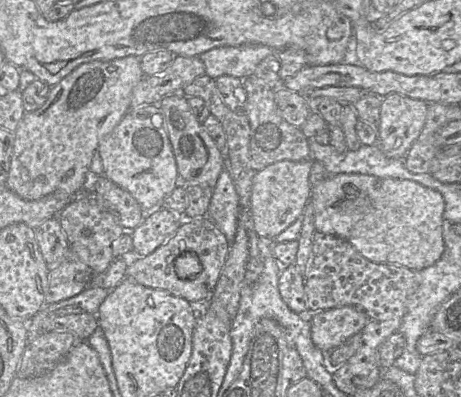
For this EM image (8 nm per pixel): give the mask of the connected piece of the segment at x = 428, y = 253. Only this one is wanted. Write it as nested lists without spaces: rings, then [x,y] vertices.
[[[337,174],[312,187],[311,201],[316,230],[346,240],[371,262],[418,271],[434,264],[444,251],[444,199],[440,193],[416,182]]]

